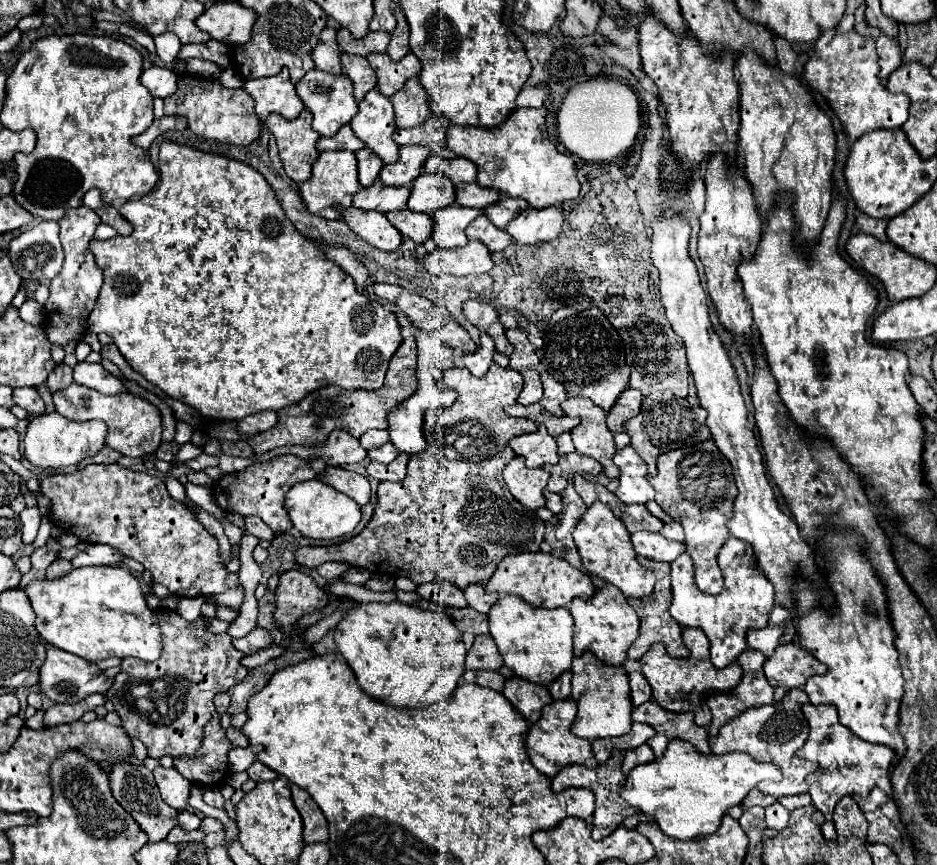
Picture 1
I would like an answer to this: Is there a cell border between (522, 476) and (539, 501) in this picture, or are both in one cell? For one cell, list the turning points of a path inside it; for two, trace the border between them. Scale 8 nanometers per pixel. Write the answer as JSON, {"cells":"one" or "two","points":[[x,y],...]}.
{"cells":"one","points":[[528,489]]}

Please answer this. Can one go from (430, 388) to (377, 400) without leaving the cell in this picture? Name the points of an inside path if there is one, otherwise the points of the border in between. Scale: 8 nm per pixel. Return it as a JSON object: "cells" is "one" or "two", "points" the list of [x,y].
{"cells":"two","points":[[388,430],[387,416],[389,412],[397,404],[407,400],[417,390],[417,347],[415,337],[413,336]]}

